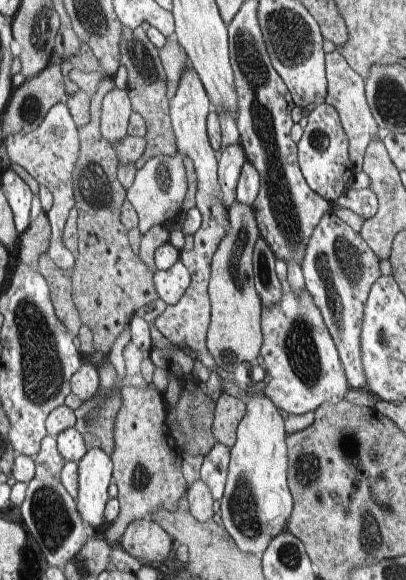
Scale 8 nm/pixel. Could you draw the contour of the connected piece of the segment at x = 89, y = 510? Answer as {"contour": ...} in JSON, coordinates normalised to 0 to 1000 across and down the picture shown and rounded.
{"contour":[[[232,771],[190,797],[195,817],[195,853],[185,859],[192,883],[202,891],[204,902],[227,916],[251,903],[256,897],[256,872],[266,866],[266,838],[271,838],[271,824],[276,821],[276,793],[271,786],[256,779],[254,771]]]}

